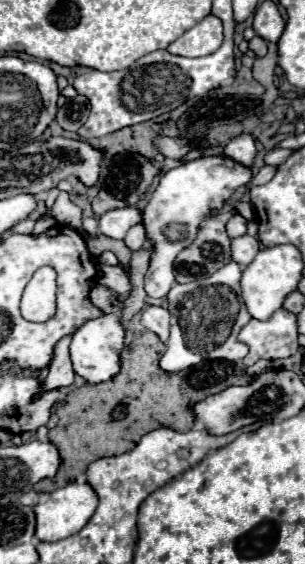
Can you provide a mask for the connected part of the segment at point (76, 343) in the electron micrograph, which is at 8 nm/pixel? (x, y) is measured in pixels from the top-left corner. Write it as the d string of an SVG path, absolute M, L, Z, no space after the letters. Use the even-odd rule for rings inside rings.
M96 284L90 292L90 300L102 310L102 316L96 320L88 320L80 330L72 336L70 358L74 364L74 372L82 376L88 384L102 384L112 380L120 372L120 354L124 350L126 330L122 326L122 302L110 288Z

